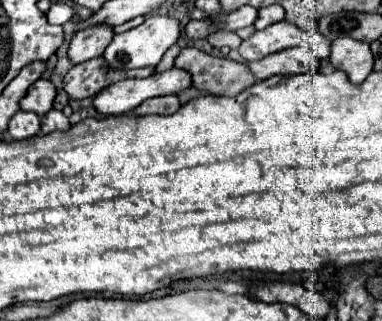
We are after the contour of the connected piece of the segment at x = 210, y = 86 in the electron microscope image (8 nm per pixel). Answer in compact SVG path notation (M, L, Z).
M195 48L181 50L175 66L191 72L191 86L215 96L237 96L257 82L247 64L215 58Z

